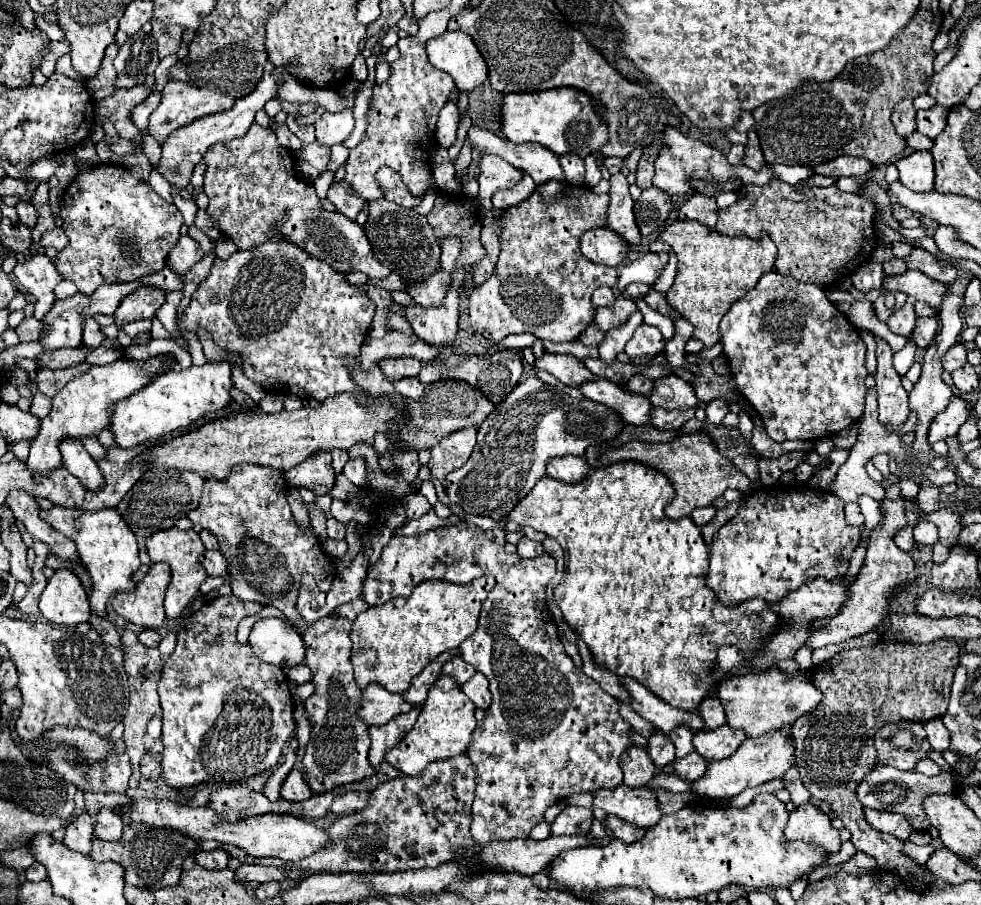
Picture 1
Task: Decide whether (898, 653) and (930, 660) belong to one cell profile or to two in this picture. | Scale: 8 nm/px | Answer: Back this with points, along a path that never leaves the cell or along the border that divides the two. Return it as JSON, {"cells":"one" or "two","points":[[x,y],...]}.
{"cells":"one","points":[[914,655]]}

